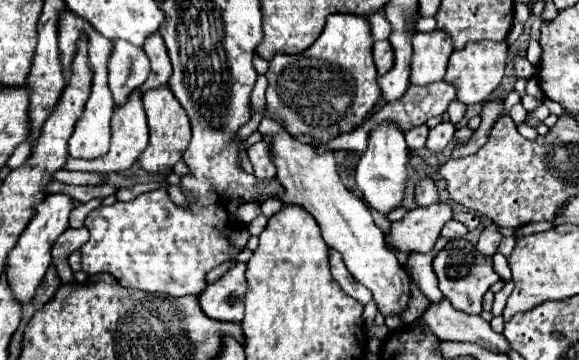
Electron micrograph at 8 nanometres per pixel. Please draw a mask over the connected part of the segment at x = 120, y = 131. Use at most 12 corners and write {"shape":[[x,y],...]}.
{"shape":[[141,89],[111,117],[111,149],[101,161],[73,161],[69,171],[129,169],[147,147]]}

